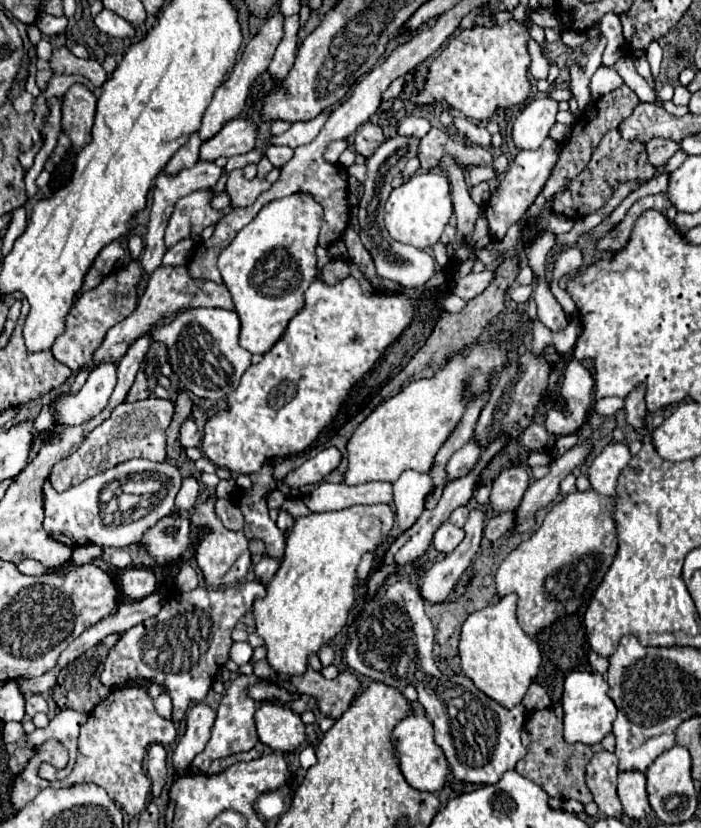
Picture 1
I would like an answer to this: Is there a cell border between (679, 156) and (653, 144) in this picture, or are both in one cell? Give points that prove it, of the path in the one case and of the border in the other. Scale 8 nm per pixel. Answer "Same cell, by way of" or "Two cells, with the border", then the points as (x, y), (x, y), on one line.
Two cells, with the border (654, 165), (660, 166), (666, 164), (667, 160), (670, 160), (672, 158), (672, 155), (674, 155), (676, 151), (680, 150)

